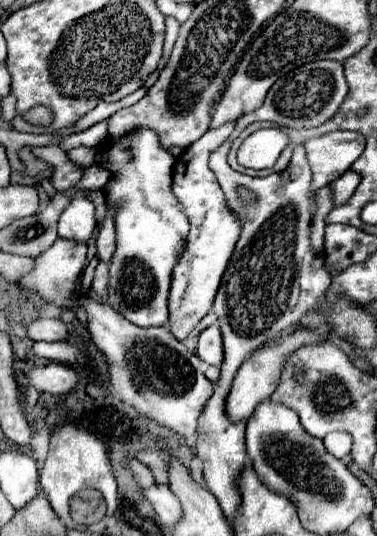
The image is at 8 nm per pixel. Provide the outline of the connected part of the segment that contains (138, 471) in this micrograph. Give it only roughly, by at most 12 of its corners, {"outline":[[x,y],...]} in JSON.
{"outline":[[132,461],[136,481],[142,487],[156,485],[154,475],[140,461]]}

